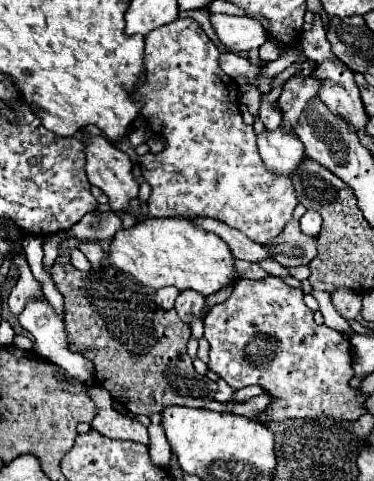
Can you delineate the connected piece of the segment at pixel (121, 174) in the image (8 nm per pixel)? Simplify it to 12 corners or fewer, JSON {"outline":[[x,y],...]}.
{"outline":[[85,135],[85,171],[123,227],[139,183],[125,151],[103,135]]}

